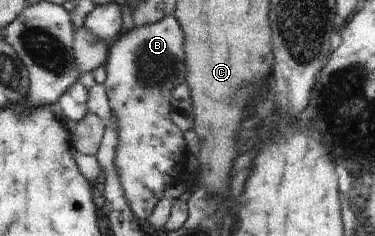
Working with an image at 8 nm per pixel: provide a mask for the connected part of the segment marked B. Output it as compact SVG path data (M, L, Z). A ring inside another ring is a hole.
M165 17L154 24L124 30L111 44L107 61L104 63L106 80L103 84L110 101L113 115L117 117L117 143L115 152L115 169L117 169L121 187L125 193L133 217L147 220L153 213L155 205L163 198L165 187L171 187L179 177L175 163L179 155L185 155L183 133L169 121L169 91L183 81L185 63L183 63L183 33L175 17Z

